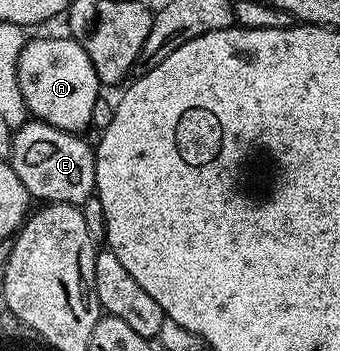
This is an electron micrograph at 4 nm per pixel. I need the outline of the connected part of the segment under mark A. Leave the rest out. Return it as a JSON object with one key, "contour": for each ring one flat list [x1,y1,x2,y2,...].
{"contour":[[67,35,28,40,19,55,17,79,27,112,34,120,66,133,84,132,83,128,95,113,95,100,99,97,101,86,97,71,93,71,93,63,79,41]]}

